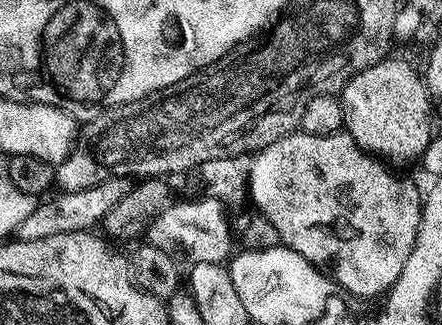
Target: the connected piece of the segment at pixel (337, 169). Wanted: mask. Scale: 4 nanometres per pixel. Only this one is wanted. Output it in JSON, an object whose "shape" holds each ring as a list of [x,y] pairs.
{"shape":[[[298,129],[252,156],[247,195],[257,206],[256,214],[278,230],[284,246],[328,273],[340,290],[342,287],[369,299],[372,295],[384,296],[399,273],[403,273],[421,224],[422,192],[396,179],[388,170],[392,171],[382,160],[363,150],[344,129],[333,135],[308,135]]]}

